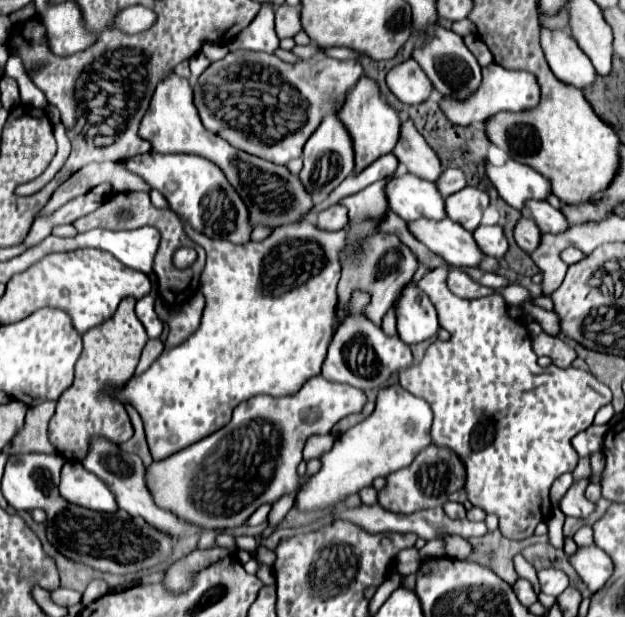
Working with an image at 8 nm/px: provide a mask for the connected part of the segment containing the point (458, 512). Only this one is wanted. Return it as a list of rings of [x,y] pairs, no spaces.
[[[445,502],[443,504],[443,510],[447,512],[447,516],[449,518],[465,518],[465,508],[463,508],[463,504],[459,504],[459,502]]]

